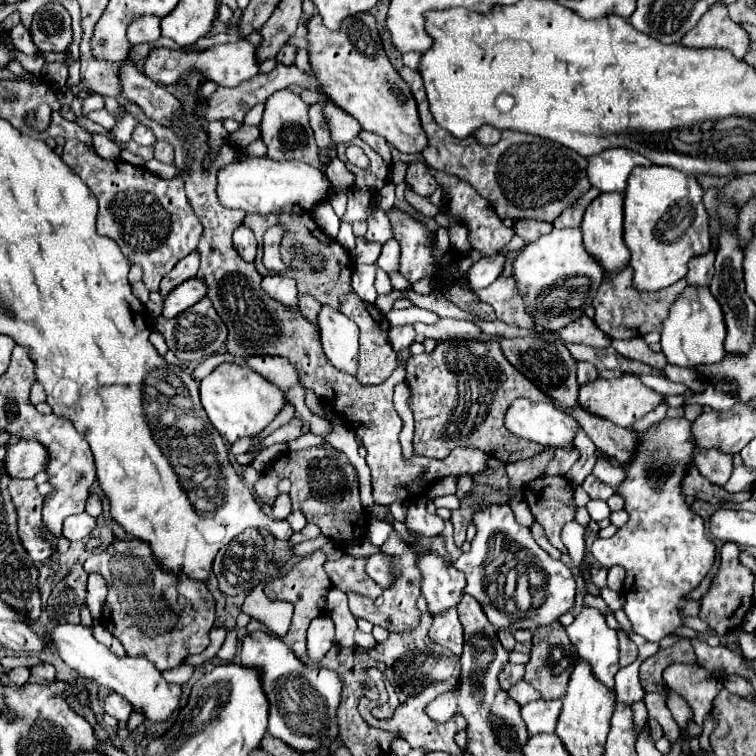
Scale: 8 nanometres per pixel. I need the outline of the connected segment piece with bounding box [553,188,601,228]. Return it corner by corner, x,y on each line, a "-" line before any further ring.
589,188
589,192
585,192
575,204
571,204
571,208
565,208
563,210
563,214
553,222
553,226
557,226
557,228
579,228
581,226
581,220
583,220
583,214
585,214
585,208
599,194
601,192
597,188

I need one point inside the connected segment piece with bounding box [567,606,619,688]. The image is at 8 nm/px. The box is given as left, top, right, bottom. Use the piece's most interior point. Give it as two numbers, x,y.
596,642

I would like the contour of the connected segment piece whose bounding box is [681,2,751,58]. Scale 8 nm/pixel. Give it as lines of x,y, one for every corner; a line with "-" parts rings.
717,2
707,14
703,14
699,24
687,32
687,36
683,36
681,44
689,48
729,48
737,58
743,58
751,38
741,24
729,18
727,6

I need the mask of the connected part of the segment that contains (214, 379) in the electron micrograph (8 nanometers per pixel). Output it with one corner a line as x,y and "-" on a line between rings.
219,364
209,376
205,376
199,384
201,404
217,428
217,432
229,442
237,442
243,436
259,434
283,408
283,392
275,388
275,384
267,382
263,376
253,372
247,366
239,364

